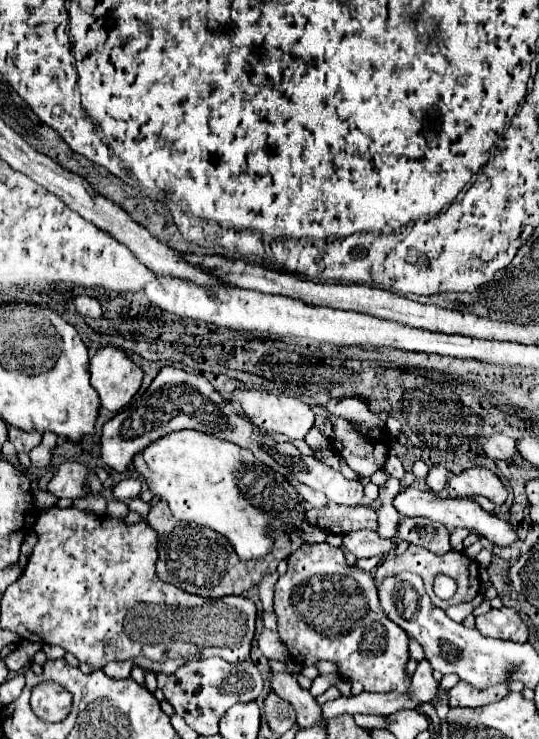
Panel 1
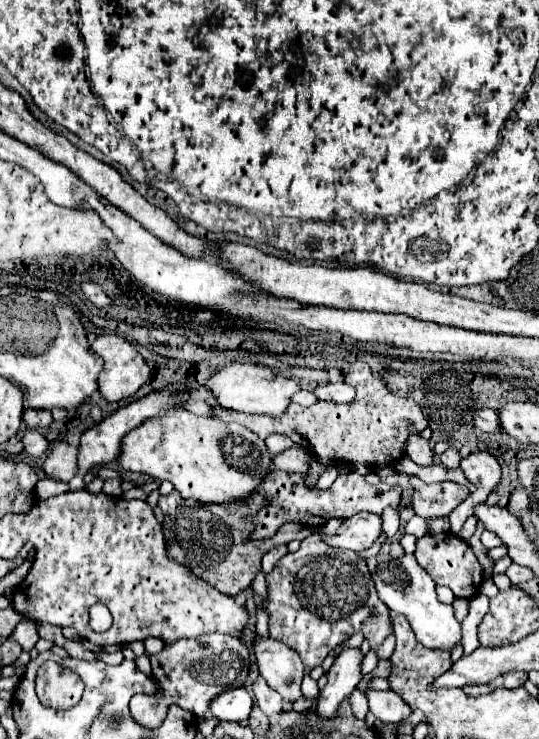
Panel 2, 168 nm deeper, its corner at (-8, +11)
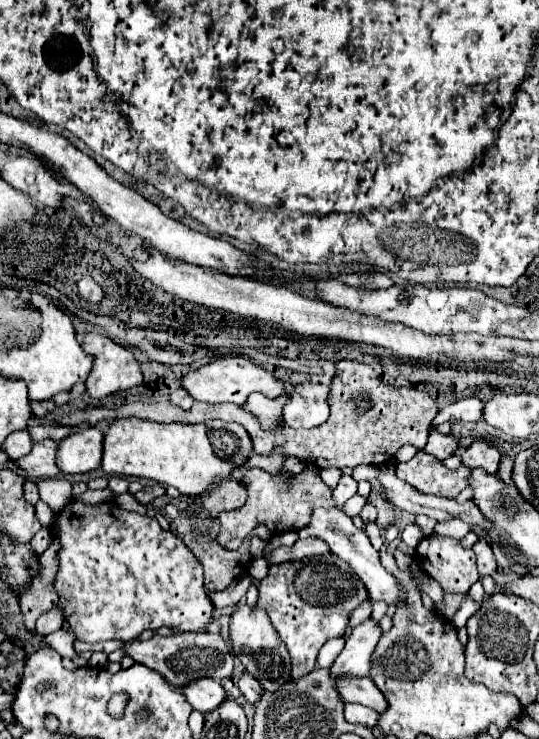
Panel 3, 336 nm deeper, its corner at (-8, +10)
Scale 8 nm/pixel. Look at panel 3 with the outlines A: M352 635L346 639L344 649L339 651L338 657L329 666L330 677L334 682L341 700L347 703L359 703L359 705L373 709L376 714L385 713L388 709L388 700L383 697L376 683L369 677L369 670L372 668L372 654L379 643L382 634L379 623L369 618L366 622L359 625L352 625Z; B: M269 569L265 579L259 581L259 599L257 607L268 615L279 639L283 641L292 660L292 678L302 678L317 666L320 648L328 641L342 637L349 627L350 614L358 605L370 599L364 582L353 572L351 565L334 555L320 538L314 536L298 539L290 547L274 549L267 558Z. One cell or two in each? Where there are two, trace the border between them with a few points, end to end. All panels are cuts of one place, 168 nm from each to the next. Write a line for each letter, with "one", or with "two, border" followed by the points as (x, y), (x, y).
A: two, border (368, 676), (347, 675), (333, 680)
B: two, border (331, 552), (300, 559), (269, 564)

